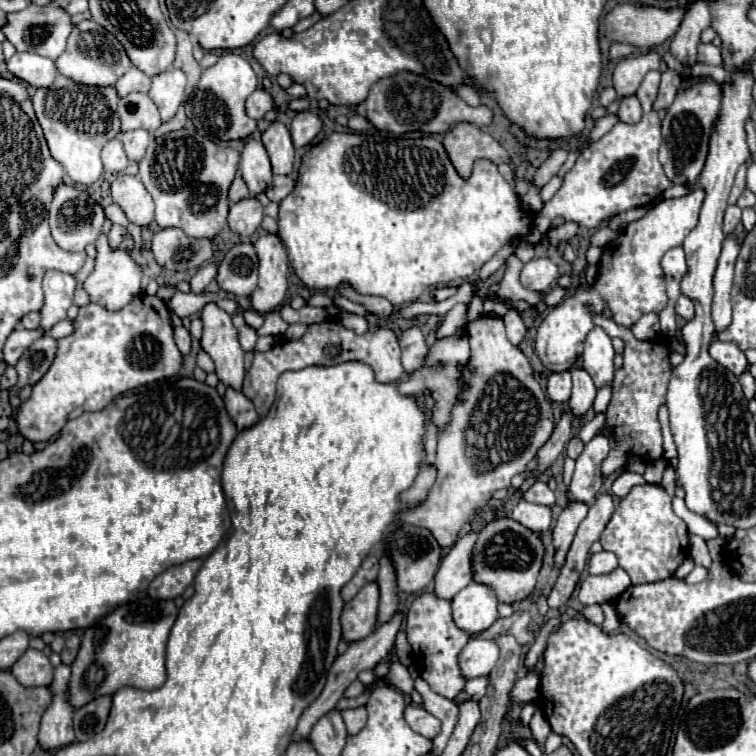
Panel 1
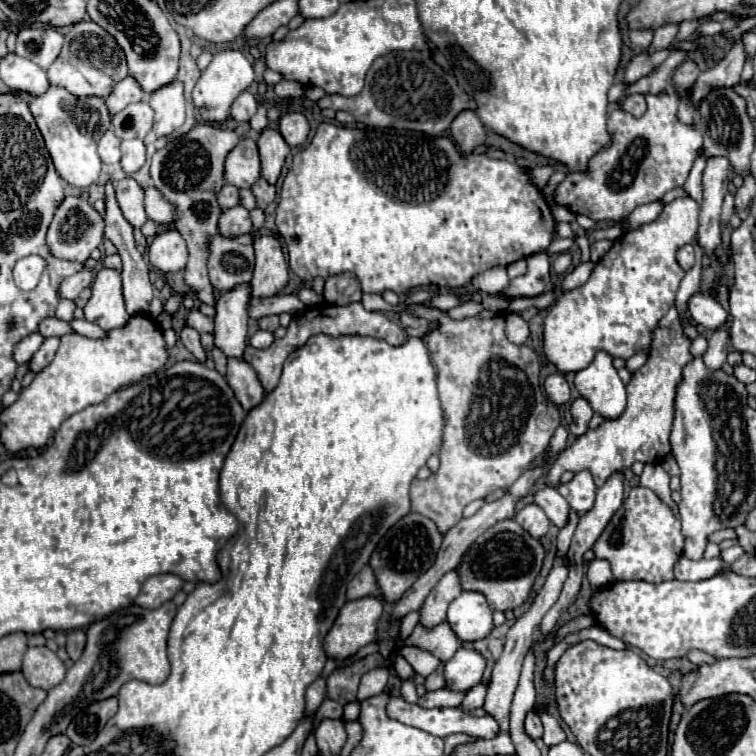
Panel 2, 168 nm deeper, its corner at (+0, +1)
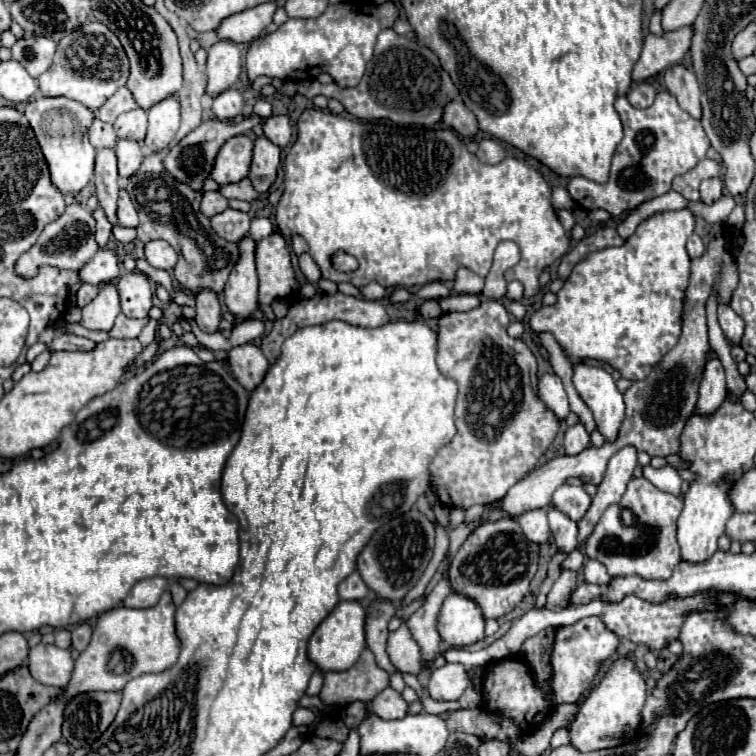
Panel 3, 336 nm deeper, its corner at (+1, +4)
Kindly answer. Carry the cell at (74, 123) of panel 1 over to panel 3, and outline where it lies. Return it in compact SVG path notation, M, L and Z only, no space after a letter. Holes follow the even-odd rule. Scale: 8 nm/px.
M36 98L26 104L24 116L30 122L30 128L36 134L38 146L46 158L50 180L62 192L80 192L94 176L94 158L96 150L86 138L86 130L90 128L94 114L86 106L68 100L68 98Z

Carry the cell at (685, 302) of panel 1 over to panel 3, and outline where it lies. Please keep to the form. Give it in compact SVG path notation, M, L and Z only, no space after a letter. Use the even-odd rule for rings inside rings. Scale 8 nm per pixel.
M726 304L718 306L718 322L726 334L726 338L734 344L740 344L744 334L744 320Z

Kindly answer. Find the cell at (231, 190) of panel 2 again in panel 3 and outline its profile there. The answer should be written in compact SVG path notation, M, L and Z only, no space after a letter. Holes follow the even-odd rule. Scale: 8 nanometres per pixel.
M206 192L200 204L200 212L208 218L212 218L218 212L224 212L228 208L228 200L220 192Z

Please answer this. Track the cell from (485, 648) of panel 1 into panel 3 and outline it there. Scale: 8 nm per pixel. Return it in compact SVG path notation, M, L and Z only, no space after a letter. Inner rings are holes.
M446 664L432 672L426 690L432 696L432 700L450 702L458 700L466 686L468 686L466 668L462 664Z

